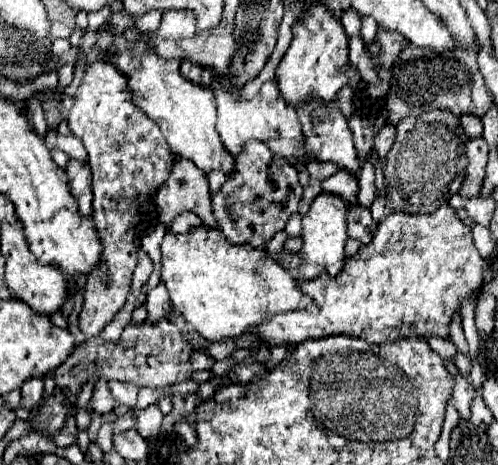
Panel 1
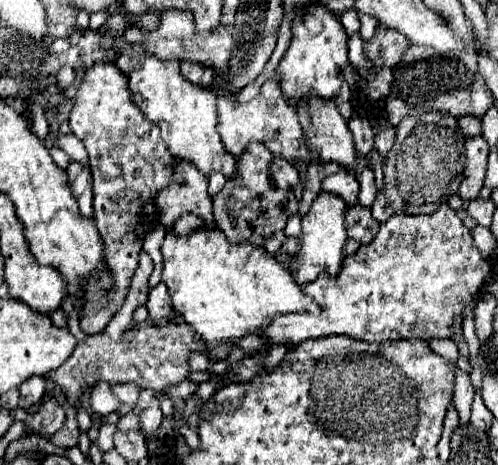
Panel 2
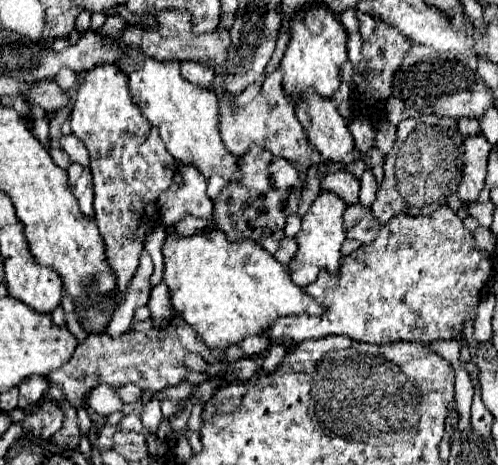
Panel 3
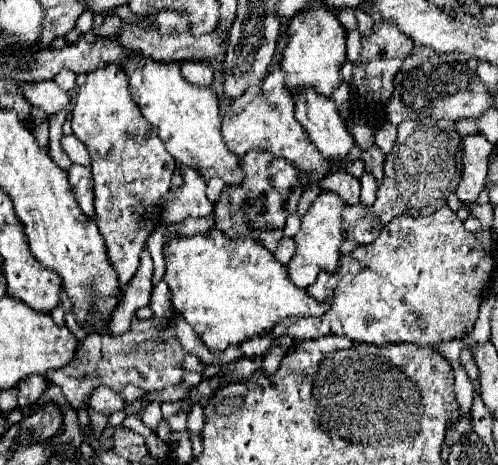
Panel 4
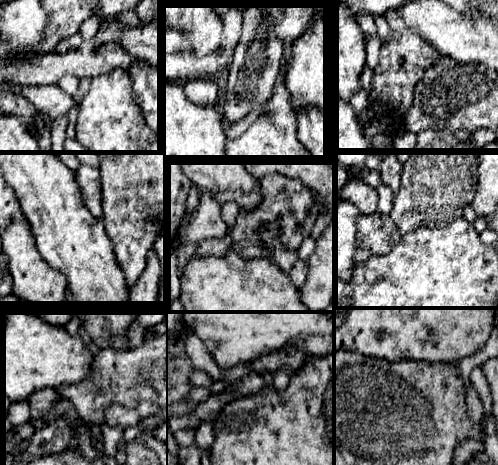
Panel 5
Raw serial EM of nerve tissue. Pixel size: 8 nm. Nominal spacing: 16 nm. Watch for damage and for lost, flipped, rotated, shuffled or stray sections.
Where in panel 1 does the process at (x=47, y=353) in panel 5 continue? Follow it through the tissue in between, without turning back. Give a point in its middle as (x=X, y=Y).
(x=13, y=343)

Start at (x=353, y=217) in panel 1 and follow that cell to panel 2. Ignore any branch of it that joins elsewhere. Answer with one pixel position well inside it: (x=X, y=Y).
(x=362, y=227)

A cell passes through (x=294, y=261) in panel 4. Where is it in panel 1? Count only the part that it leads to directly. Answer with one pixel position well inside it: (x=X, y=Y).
(x=324, y=235)

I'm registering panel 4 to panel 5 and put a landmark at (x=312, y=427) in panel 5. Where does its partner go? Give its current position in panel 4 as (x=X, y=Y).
(x=303, y=410)

